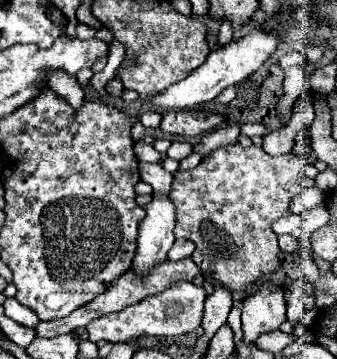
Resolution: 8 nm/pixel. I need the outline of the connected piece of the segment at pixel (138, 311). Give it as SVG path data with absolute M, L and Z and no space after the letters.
M190 281L172 283L172 287L168 287L166 291L150 295L136 305L124 307L120 313L110 313L100 319L94 319L86 329L90 333L90 341L106 339L110 343L120 343L120 341L124 343L124 341L130 341L130 339L136 339L142 335L164 335L164 337L166 335L184 335L184 333L190 333L200 327L204 299L206 299L204 287L198 287Z

